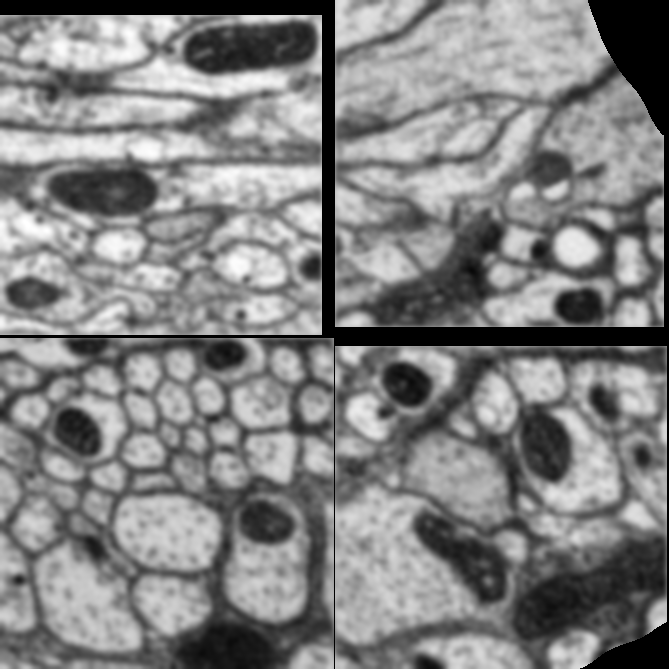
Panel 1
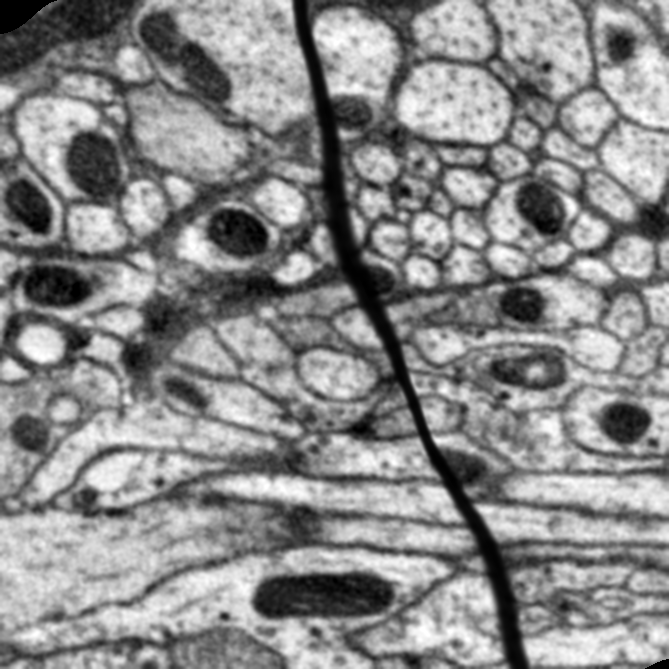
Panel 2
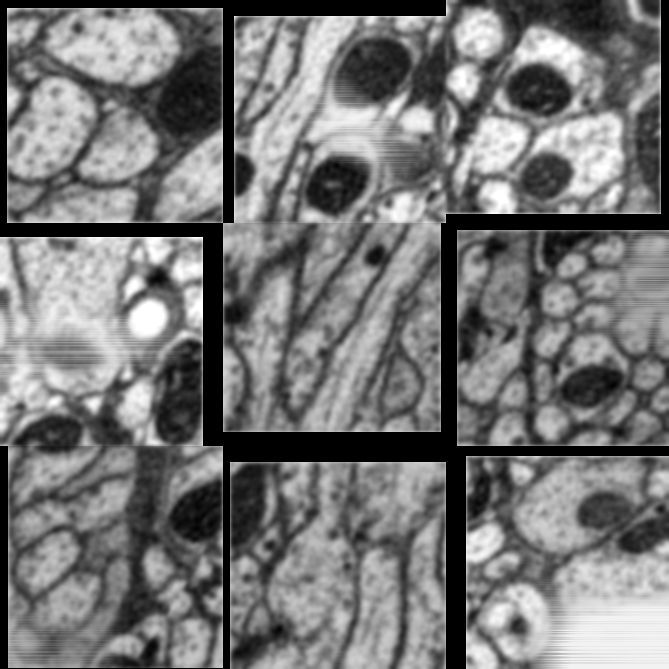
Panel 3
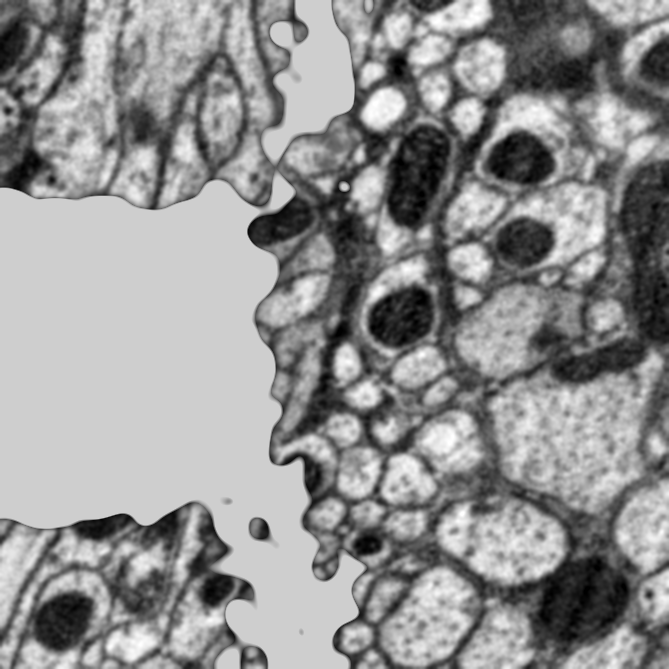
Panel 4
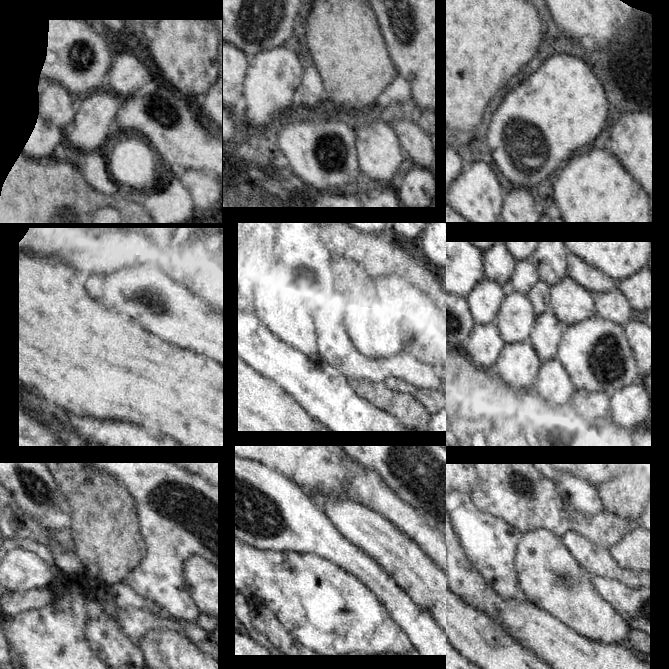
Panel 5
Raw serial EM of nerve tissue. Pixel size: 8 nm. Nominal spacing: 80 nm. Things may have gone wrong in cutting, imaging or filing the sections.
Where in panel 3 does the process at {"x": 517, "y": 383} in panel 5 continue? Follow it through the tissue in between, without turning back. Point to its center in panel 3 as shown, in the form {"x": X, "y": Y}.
{"x": 557, "y": 299}

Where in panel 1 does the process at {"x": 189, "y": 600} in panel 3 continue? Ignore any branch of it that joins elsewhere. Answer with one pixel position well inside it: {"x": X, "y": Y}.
{"x": 285, "y": 365}

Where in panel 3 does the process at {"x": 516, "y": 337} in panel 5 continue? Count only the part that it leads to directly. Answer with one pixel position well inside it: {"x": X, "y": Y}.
{"x": 599, "y": 284}

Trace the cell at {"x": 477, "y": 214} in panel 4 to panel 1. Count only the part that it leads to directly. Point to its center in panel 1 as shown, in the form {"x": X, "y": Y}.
{"x": 539, "y": 381}

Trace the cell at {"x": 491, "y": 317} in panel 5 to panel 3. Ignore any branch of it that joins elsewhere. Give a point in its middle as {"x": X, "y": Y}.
{"x": 612, "y": 250}

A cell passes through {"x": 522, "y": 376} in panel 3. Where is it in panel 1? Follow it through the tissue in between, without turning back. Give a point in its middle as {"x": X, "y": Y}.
{"x": 18, "y": 377}

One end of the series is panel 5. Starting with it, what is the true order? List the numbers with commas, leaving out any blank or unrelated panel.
5, 1, 2, 4, 3

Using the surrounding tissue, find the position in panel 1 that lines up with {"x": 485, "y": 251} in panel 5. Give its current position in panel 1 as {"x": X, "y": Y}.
{"x": 239, "y": 430}

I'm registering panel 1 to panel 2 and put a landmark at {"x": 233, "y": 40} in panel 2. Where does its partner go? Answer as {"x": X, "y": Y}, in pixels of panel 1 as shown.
{"x": 417, "y": 582}

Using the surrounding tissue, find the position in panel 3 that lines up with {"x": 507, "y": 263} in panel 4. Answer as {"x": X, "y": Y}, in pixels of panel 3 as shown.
{"x": 528, "y": 196}

